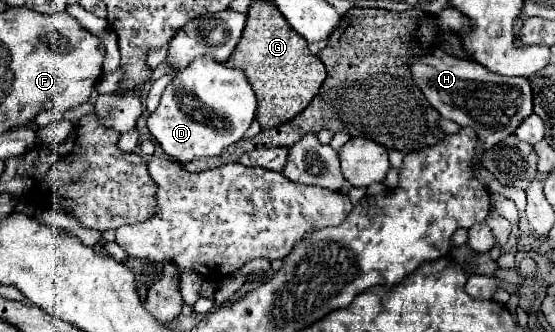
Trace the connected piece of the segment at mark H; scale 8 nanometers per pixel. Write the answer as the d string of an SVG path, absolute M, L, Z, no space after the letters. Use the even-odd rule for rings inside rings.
M435 49L435 53L427 53L423 57L415 57L415 61L411 61L411 77L441 117L477 131L485 145L483 151L489 151L493 145L511 135L533 111L533 93L525 77L497 75L475 61L447 55L441 49Z

